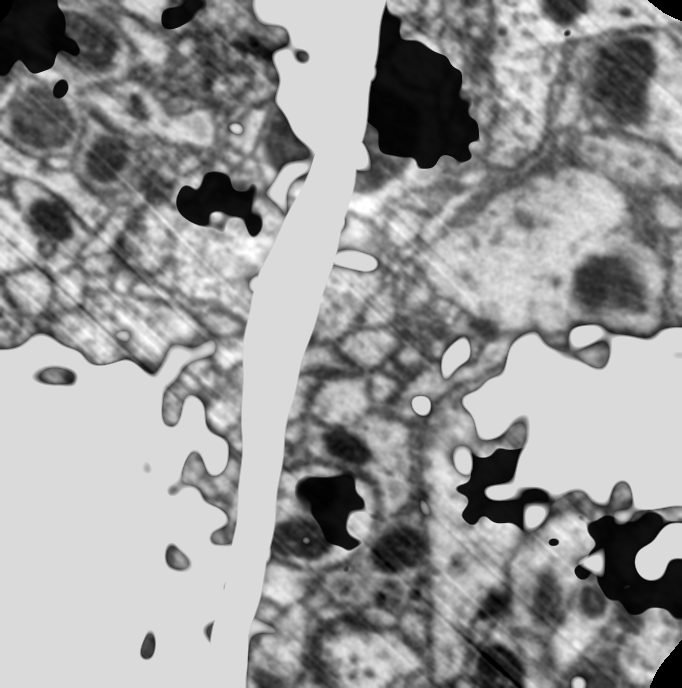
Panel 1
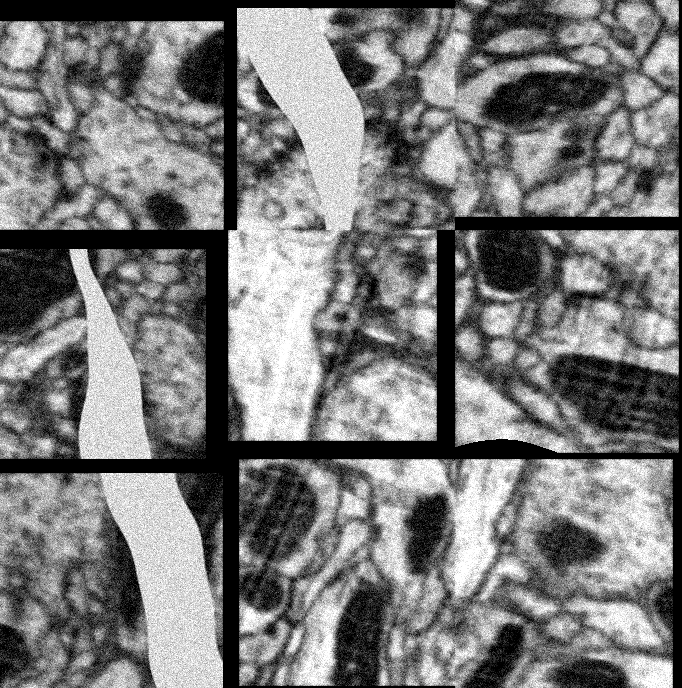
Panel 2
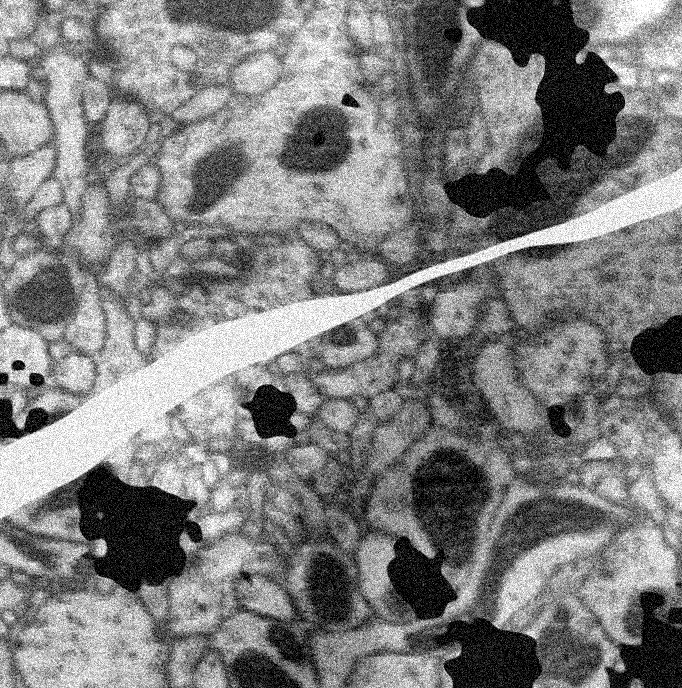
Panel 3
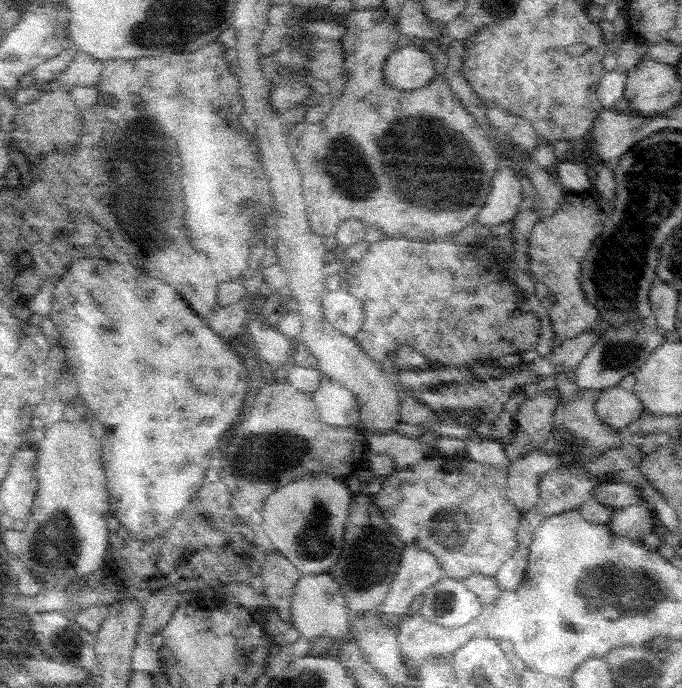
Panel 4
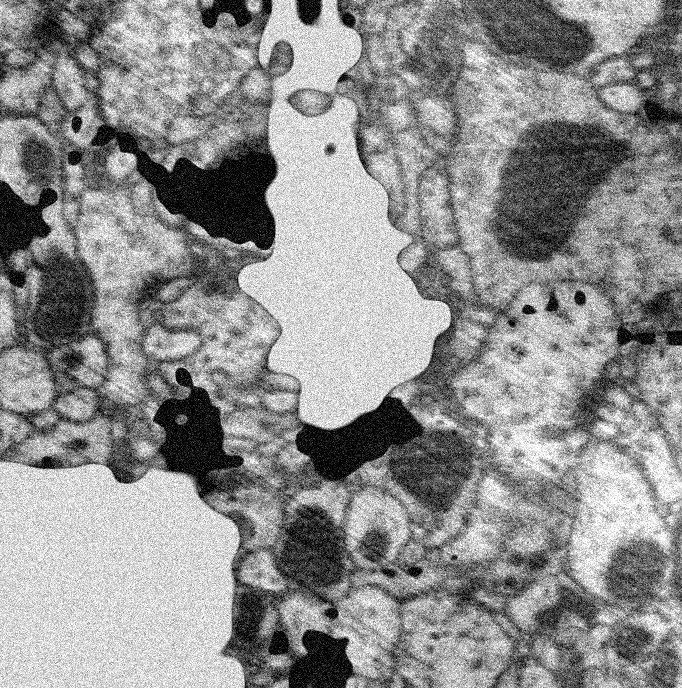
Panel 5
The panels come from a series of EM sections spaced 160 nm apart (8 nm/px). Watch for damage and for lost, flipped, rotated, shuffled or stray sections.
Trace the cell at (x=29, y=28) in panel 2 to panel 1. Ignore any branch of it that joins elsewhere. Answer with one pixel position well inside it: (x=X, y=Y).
(x=1, y=239)

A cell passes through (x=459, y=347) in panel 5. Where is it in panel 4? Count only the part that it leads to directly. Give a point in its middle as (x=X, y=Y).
(x=229, y=320)

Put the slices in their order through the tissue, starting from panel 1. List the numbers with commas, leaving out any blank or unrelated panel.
1, 4, 5, 3, 2

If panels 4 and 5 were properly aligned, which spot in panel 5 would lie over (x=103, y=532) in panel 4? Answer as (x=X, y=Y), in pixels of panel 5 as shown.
(x=578, y=532)

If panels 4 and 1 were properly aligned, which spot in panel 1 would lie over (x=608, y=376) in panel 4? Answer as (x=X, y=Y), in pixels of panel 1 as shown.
(x=66, y=264)

